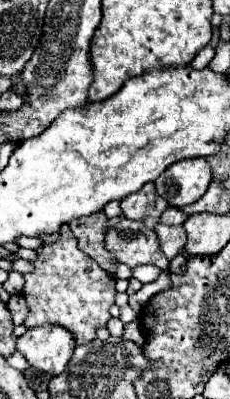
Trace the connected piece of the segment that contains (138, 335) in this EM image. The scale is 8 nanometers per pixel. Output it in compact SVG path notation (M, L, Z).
M137 320L125 326L123 338L125 338L125 340L133 340L137 346L143 346L143 344L145 344L145 340L143 340L143 338L145 338L145 334L143 334L143 330L141 330L141 326L139 326L139 322L137 322Z

